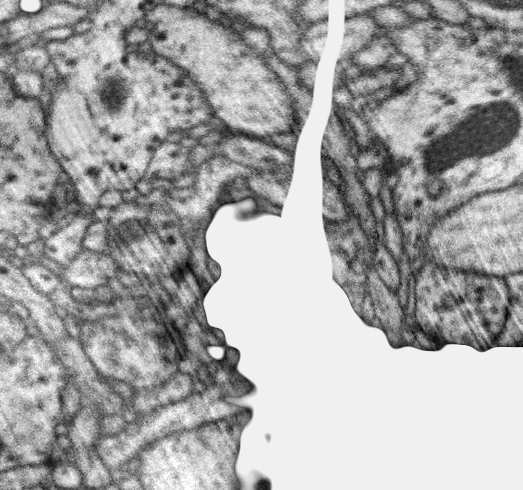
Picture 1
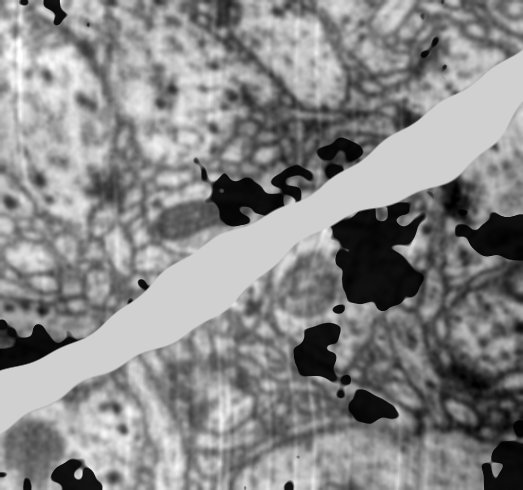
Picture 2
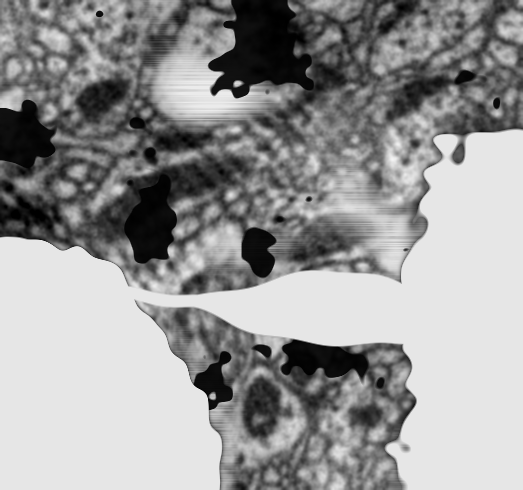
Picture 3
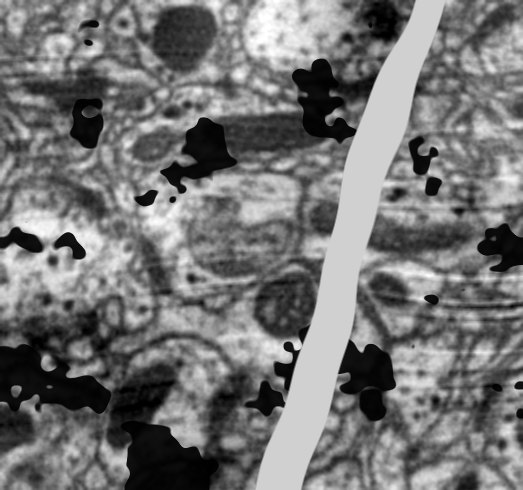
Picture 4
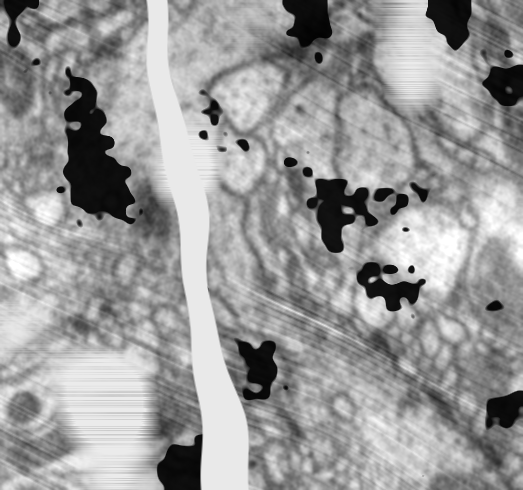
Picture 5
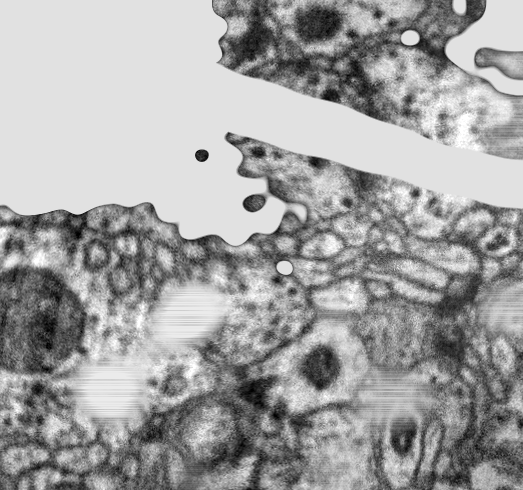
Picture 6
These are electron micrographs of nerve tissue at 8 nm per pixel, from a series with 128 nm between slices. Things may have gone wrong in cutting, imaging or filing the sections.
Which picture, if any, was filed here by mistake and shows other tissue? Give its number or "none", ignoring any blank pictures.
5

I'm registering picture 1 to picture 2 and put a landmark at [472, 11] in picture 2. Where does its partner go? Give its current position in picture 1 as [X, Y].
[482, 30]

